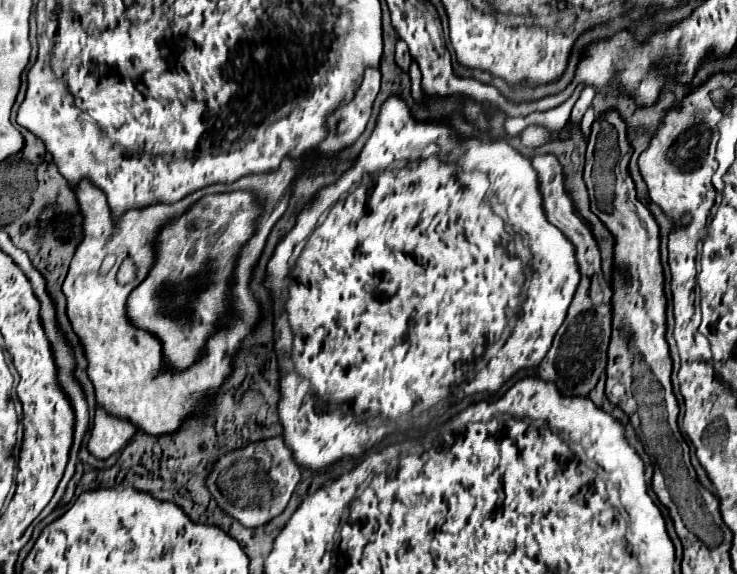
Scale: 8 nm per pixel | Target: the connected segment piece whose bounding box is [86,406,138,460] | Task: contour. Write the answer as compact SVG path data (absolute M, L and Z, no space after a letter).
M96 406L92 434L88 440L88 452L98 460L106 460L112 454L120 452L138 432L138 426L128 418L116 418L108 414L104 408Z

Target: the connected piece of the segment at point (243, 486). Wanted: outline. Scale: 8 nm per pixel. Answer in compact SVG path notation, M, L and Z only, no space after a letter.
M274 436L220 456L208 478L208 490L220 508L240 520L240 524L254 528L266 524L286 508L298 482L300 466L296 464L292 450L286 446L284 436Z

